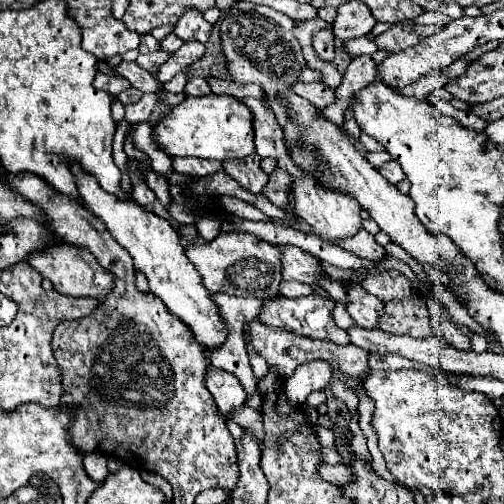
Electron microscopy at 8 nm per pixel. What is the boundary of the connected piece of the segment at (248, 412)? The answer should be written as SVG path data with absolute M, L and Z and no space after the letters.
M243 405L238 407L232 414L233 421L243 427L243 429L251 429L251 433L255 433L255 439L259 439L259 445L263 449L263 439L265 439L265 427L263 427L263 417L259 411Z

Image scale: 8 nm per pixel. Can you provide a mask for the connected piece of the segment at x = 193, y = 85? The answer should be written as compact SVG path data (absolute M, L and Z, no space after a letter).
M189 77L187 85L185 85L185 95L193 95L193 97L199 97L199 95L205 95L209 93L209 85L205 83L203 77Z

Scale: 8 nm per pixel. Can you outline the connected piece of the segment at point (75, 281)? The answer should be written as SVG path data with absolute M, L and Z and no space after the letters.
M59 243L57 247L45 249L43 253L35 253L33 257L27 259L45 279L49 279L55 287L55 291L63 295L75 295L75 297L95 297L104 299L114 287L114 275L105 270L97 259L87 251L79 249L75 245L65 245Z

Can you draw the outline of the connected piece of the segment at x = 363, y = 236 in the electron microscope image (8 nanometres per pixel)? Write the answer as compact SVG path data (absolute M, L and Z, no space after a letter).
M361 229L355 237L349 237L349 239L345 239L345 241L339 243L339 245L341 245L343 249L355 253L355 255L361 257L361 259L367 259L367 261L381 261L381 259L385 259L385 255L387 255L385 247L381 247L381 245L373 239L373 235L369 235L365 229Z

